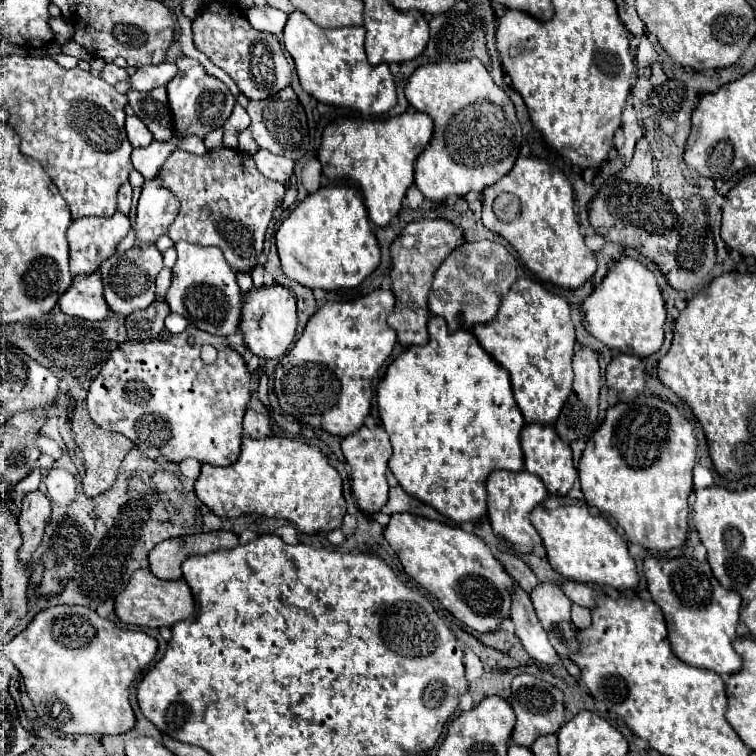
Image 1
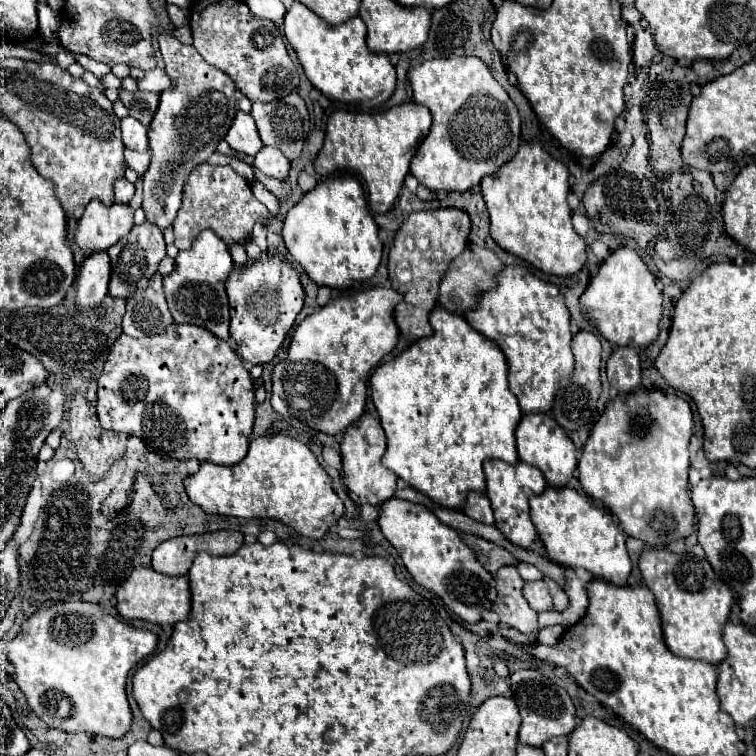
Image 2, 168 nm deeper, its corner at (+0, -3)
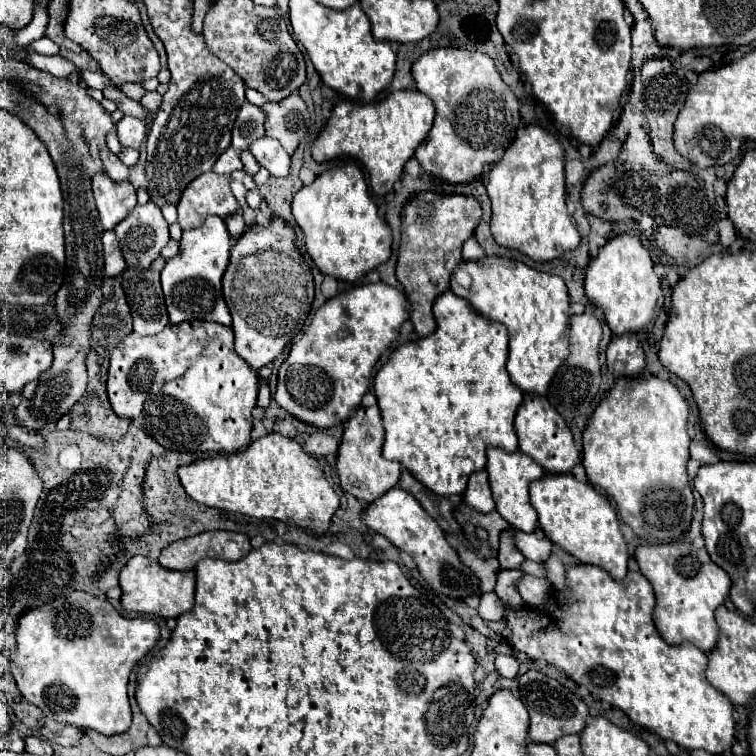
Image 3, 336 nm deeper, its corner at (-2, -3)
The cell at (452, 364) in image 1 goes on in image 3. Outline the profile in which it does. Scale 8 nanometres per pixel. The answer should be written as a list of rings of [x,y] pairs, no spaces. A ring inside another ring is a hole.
[[[451,290],[439,294],[433,314],[437,318],[437,330],[421,340],[401,344],[375,374],[373,390],[385,428],[383,456],[387,460],[401,462],[421,484],[425,484],[435,494],[453,496],[463,494],[469,476],[485,468],[487,446],[509,452],[517,450],[513,420],[523,400],[523,392],[511,382],[505,370],[507,330],[503,324],[483,318],[467,300],[455,296]]]

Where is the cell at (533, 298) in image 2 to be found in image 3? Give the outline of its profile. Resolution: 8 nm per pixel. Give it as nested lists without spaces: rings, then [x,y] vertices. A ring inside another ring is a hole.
[[[483,256],[481,260],[469,260],[461,262],[453,276],[451,276],[451,290],[469,300],[471,306],[485,318],[501,322],[507,332],[509,332],[509,358],[507,358],[507,372],[517,388],[523,392],[539,394],[543,396],[549,388],[549,382],[561,362],[569,356],[569,296],[567,296],[567,286],[561,276],[539,272],[535,268],[529,268],[523,262],[511,260],[511,258],[501,258],[501,256]]]

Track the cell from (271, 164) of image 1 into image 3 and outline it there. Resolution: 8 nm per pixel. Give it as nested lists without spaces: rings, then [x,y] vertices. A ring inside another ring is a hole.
[[[263,136],[251,144],[251,152],[253,152],[255,160],[263,168],[267,168],[273,176],[287,176],[289,174],[291,156],[283,150],[283,146],[277,140]]]

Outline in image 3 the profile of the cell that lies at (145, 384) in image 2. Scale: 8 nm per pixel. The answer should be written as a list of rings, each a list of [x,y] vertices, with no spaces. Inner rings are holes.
[[[181,322],[177,326],[167,324],[163,332],[155,334],[155,336],[139,336],[139,334],[129,334],[121,346],[117,346],[111,352],[111,366],[109,366],[109,380],[107,380],[107,392],[109,392],[109,402],[113,406],[113,410],[119,410],[121,418],[129,418],[129,420],[139,420],[143,424],[143,430],[147,434],[151,434],[161,446],[169,448],[169,450],[177,450],[177,452],[237,452],[245,446],[249,446],[251,442],[251,410],[255,408],[257,402],[257,374],[251,370],[251,366],[245,364],[245,360],[233,350],[233,330],[229,326],[221,326],[217,322]],[[203,328],[205,330],[205,338],[197,338],[195,330]]]

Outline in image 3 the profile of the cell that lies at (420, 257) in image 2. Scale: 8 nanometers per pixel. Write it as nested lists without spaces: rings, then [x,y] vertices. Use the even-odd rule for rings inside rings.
[[[415,194],[403,208],[403,234],[397,260],[397,280],[411,302],[411,322],[417,334],[433,334],[437,322],[431,312],[439,294],[449,290],[453,268],[461,262],[461,246],[473,234],[481,220],[481,206],[473,196],[463,194]]]

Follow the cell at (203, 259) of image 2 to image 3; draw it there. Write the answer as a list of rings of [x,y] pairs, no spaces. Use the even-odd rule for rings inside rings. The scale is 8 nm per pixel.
[[[209,216],[203,226],[195,230],[183,230],[177,258],[171,258],[161,272],[161,286],[171,324],[185,320],[211,320],[231,326],[231,314],[221,292],[221,276],[229,264],[231,244],[233,238],[227,232],[225,220],[217,216]]]

